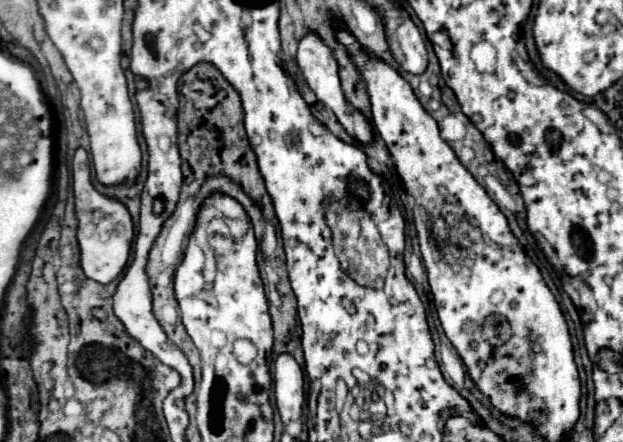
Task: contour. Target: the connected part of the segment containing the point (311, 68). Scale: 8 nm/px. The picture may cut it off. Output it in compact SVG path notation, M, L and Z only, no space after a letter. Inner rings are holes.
M308 33L300 41L298 67L310 89L316 93L316 97L336 113L340 125L354 137L352 111L342 95L338 79L338 63L332 57L332 51L322 43L322 39L316 33Z

